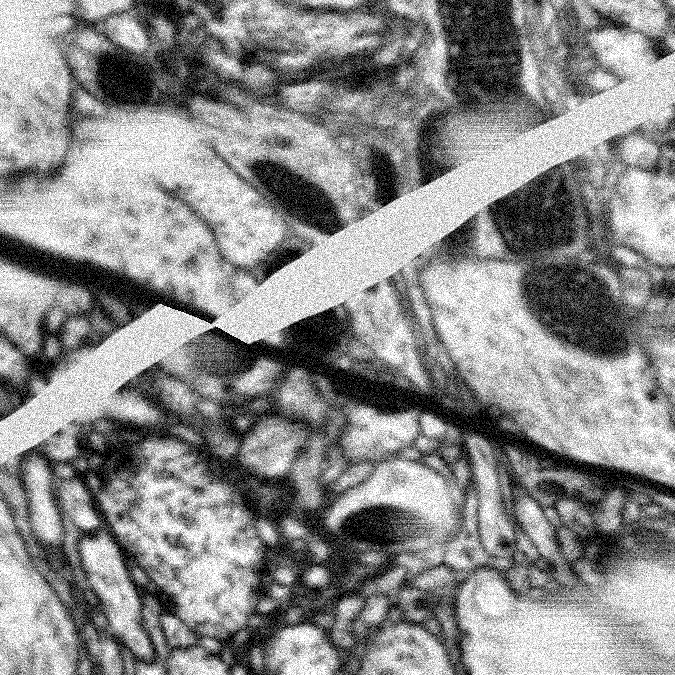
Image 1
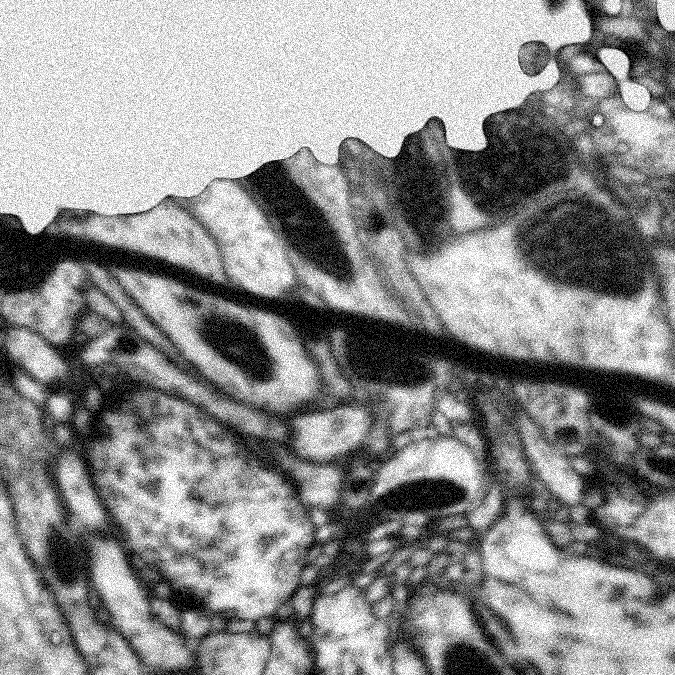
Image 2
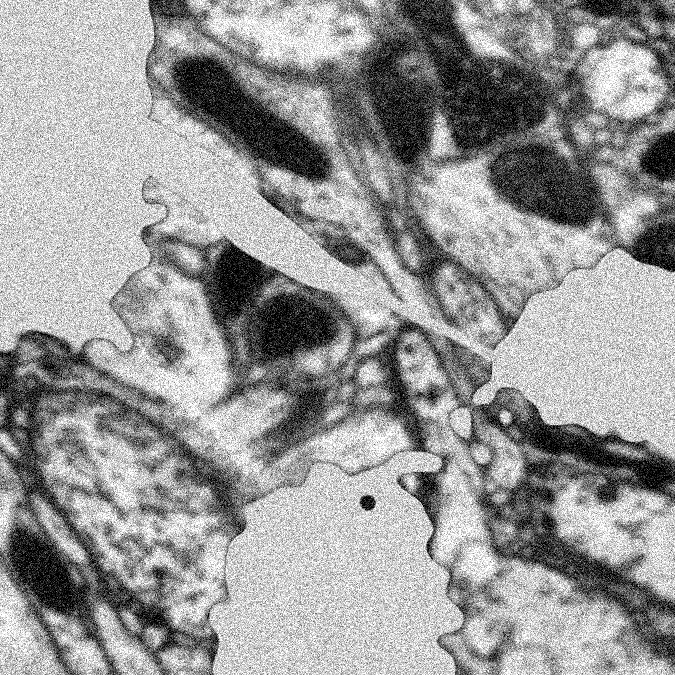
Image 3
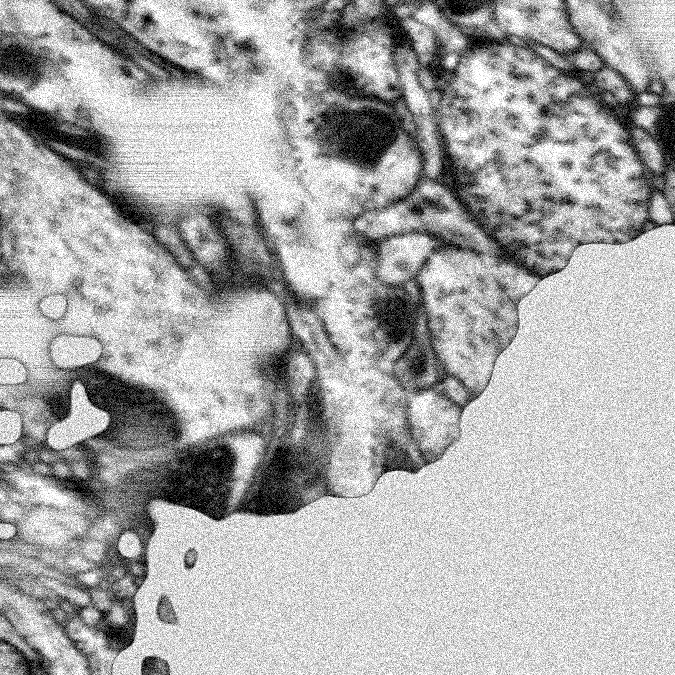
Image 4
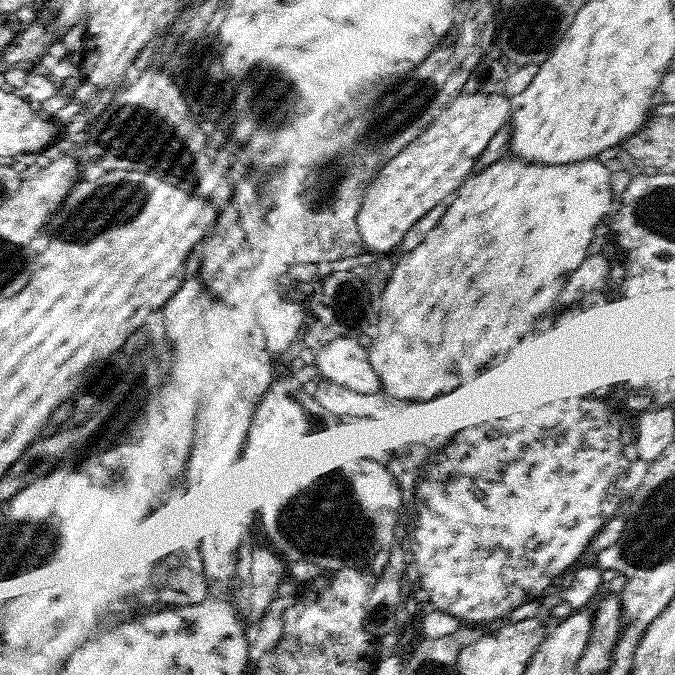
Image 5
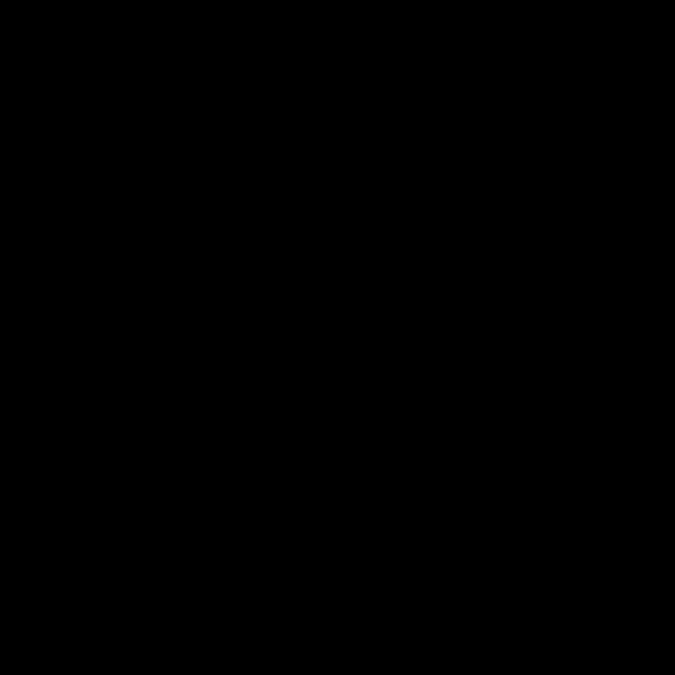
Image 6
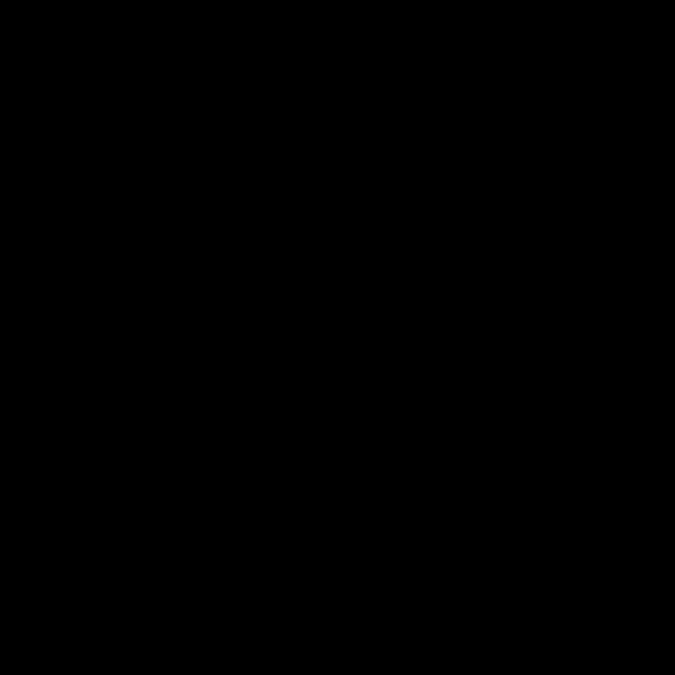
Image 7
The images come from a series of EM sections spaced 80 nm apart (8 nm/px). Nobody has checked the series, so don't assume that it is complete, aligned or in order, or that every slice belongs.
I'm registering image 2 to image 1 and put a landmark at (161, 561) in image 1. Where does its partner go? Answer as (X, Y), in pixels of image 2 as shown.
(180, 558)

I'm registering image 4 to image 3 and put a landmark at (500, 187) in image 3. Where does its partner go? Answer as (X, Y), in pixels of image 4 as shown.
(177, 414)

